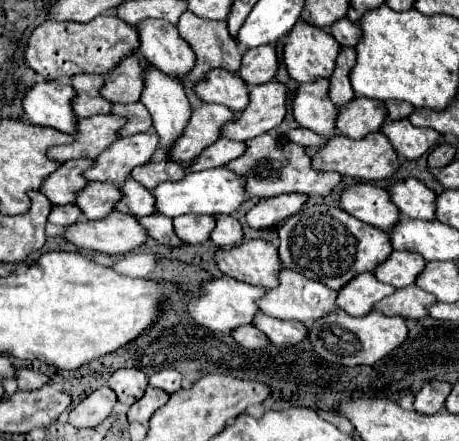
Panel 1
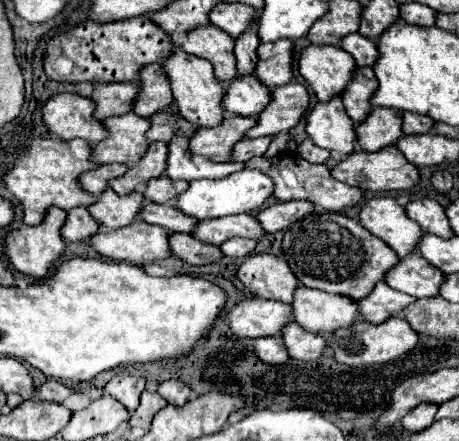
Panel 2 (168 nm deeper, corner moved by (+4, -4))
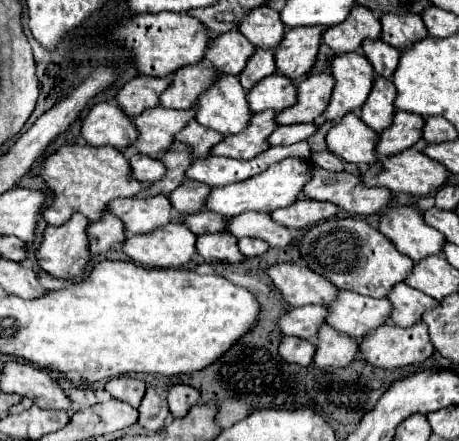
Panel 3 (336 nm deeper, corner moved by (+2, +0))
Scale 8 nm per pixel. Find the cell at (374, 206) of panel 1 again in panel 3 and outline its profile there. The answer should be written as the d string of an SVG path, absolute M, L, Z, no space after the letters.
M396 205L380 217L378 231L384 233L398 251L406 253L414 263L426 255L438 255L442 249L442 233L426 225L420 211L408 205Z

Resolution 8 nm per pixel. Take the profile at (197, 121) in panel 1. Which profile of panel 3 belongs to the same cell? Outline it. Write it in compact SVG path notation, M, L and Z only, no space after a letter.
M270 109L262 111L262 113L254 113L248 127L242 133L226 135L218 145L214 145L210 149L210 153L222 155L222 157L232 157L232 159L256 157L258 153L268 149L266 137L278 127L274 123L274 115L276 115L276 111L270 111Z

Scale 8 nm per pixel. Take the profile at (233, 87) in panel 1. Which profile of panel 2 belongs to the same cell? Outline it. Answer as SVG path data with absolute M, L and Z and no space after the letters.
M240 75L234 83L228 85L222 105L224 109L236 115L258 117L262 109L270 103L270 99L272 99L272 91L266 85L262 85L254 75L246 75L246 77Z

